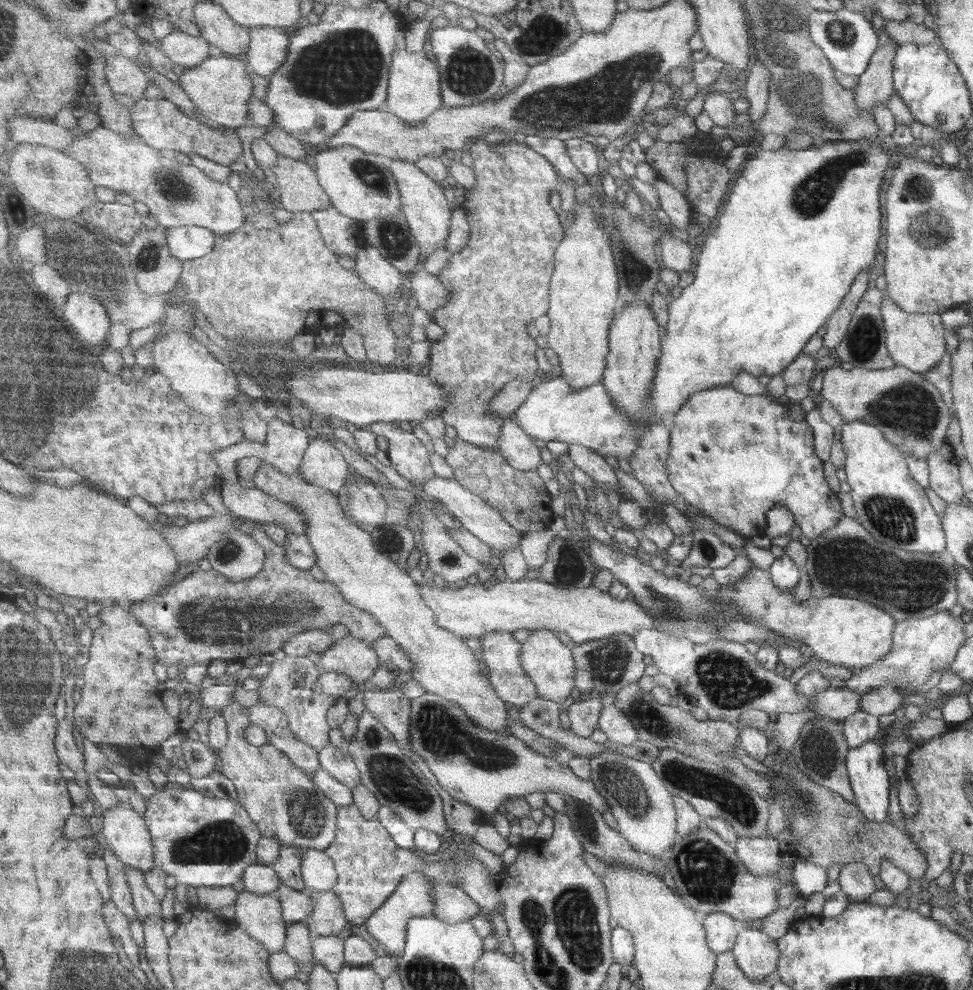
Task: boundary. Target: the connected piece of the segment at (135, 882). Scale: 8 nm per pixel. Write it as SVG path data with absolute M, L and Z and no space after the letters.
M126 865L129 884L133 891L133 902L138 912L138 920L145 922L150 915L160 917L164 912L162 900L159 900L145 884L145 872Z

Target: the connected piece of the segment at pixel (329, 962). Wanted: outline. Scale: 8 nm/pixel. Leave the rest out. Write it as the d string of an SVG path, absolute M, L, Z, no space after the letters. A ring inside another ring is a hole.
M315 935L312 945L316 961L333 974L341 973L347 965L345 958L345 941L337 935Z

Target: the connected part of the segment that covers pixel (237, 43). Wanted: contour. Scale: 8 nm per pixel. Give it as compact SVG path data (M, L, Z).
M203 1L193 8L195 22L201 26L201 37L227 56L249 53L249 27L241 26L229 17L221 4Z

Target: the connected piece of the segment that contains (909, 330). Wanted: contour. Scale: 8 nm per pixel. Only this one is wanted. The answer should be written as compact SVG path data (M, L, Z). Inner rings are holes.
M885 290L880 302L880 313L883 321L884 343L889 358L897 366L904 366L907 370L917 374L923 374L931 370L946 353L943 341L945 329L940 322L938 314L903 312L889 297Z

